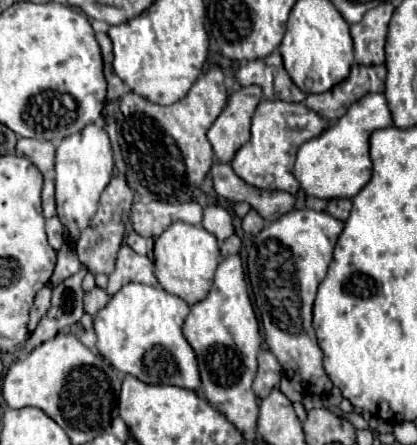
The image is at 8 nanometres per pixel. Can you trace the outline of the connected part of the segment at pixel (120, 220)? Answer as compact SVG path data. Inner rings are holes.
M115 174L109 182L109 186L105 188L105 192L101 194L99 200L99 208L97 214L93 216L89 228L81 234L79 238L79 260L81 264L85 264L89 268L89 272L93 274L111 274L115 268L115 258L119 252L119 246L123 242L125 236L125 224L129 222L129 214L131 214L131 202L133 202L133 192L125 182L125 176Z

